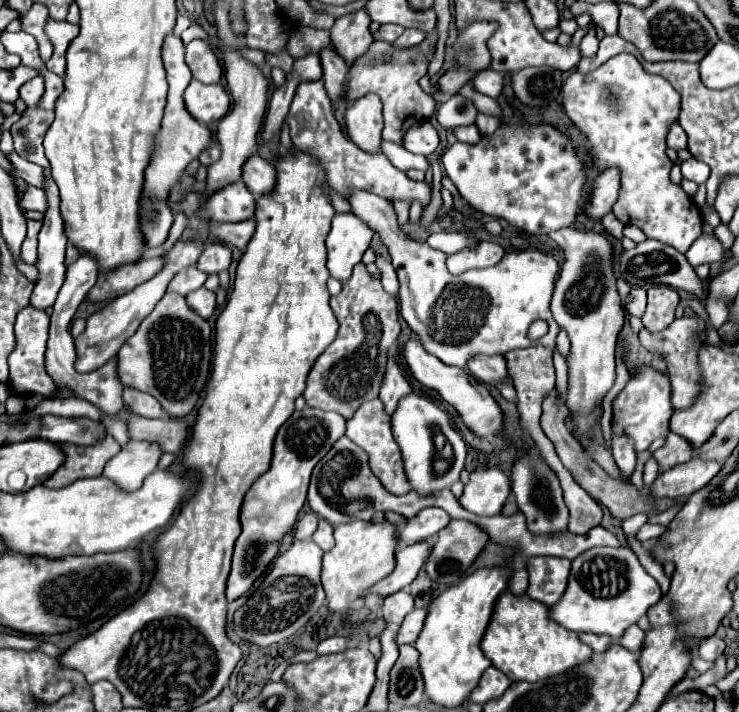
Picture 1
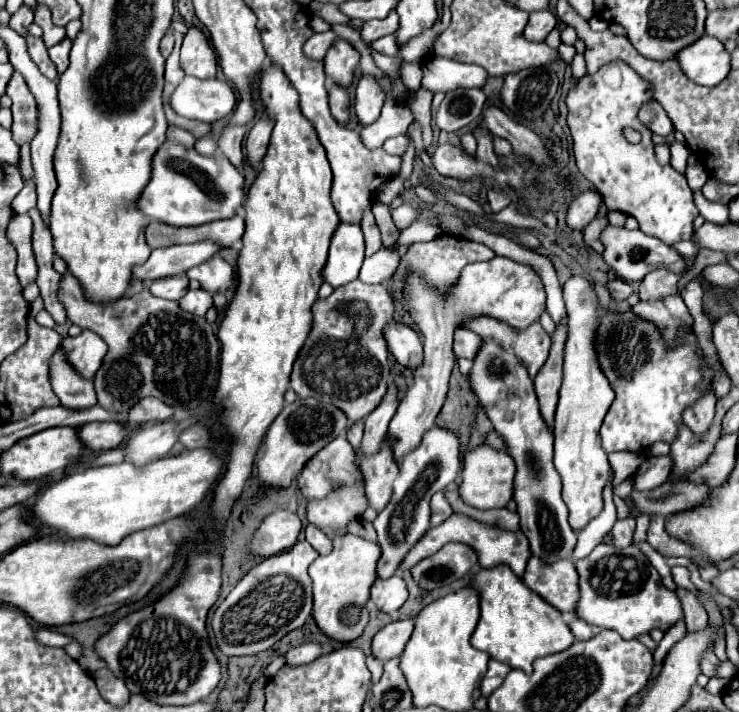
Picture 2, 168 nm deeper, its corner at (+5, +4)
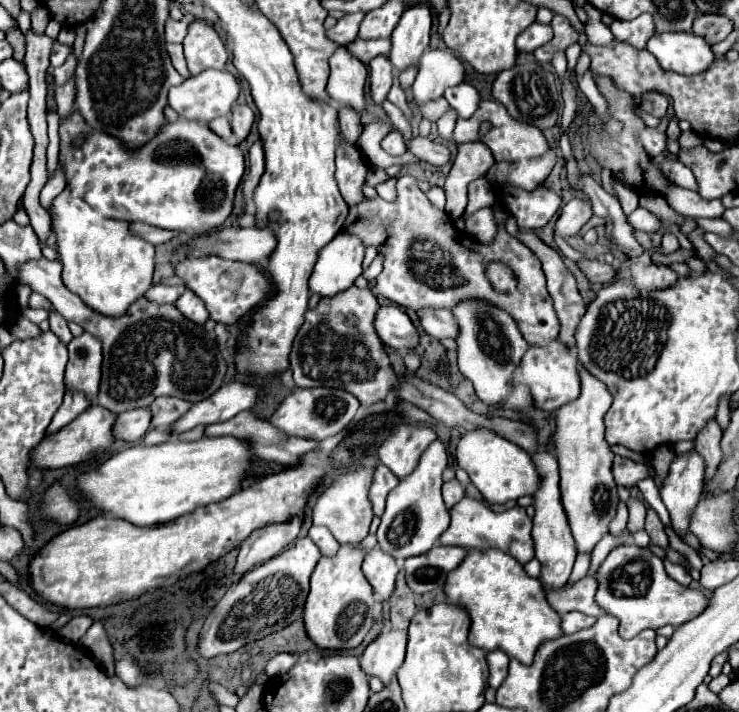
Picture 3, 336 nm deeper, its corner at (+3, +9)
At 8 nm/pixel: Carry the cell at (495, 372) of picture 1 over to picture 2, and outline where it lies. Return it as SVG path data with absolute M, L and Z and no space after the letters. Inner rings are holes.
M456 328L456 334L454 334L454 354L458 358L468 358L468 360L474 360L478 348L480 348L482 340L478 334L474 334L472 330L468 328Z

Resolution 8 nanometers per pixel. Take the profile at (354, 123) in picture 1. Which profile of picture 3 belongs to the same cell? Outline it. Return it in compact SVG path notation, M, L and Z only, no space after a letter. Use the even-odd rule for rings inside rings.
M376 57L370 61L370 93L376 105L382 105L392 85L392 67L386 57Z

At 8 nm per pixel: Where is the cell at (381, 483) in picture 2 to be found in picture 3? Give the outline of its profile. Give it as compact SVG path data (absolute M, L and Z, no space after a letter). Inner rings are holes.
M382 463L376 467L376 473L374 473L374 483L370 487L370 501L372 501L372 507L374 507L374 515L382 515L384 511L384 503L386 503L386 495L398 485L398 479L396 475L384 467Z

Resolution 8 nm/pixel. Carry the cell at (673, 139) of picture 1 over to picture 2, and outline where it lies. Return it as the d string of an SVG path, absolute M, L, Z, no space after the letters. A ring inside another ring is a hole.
M648 100L640 112L638 112L638 118L654 132L654 134L660 134L660 136L668 136L674 128L672 128L672 122L668 120L668 114L664 112L664 108L656 102L656 100Z

